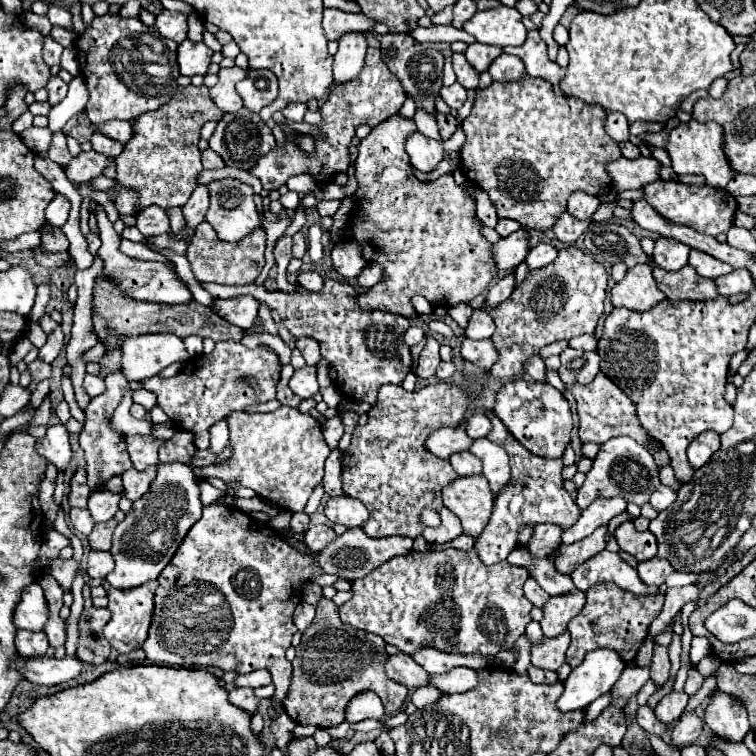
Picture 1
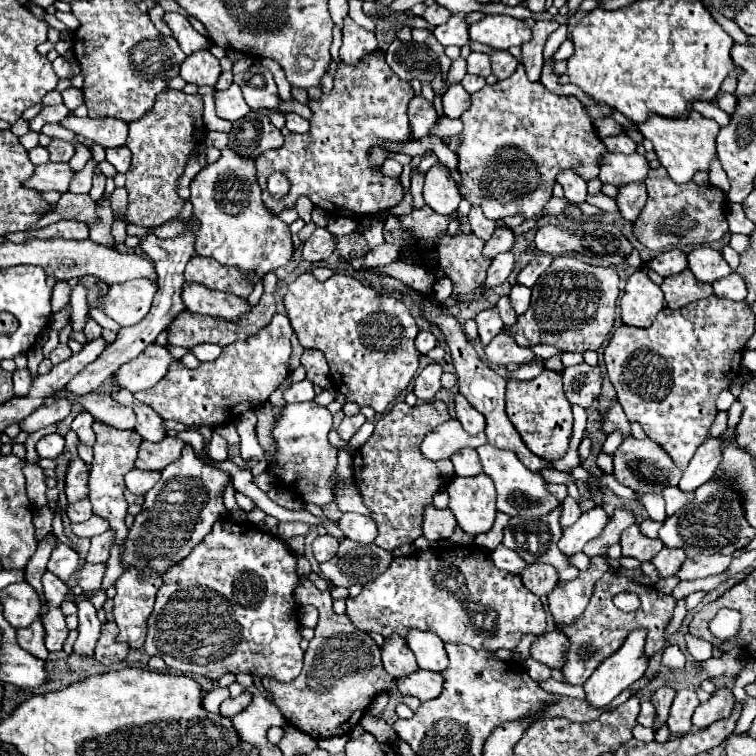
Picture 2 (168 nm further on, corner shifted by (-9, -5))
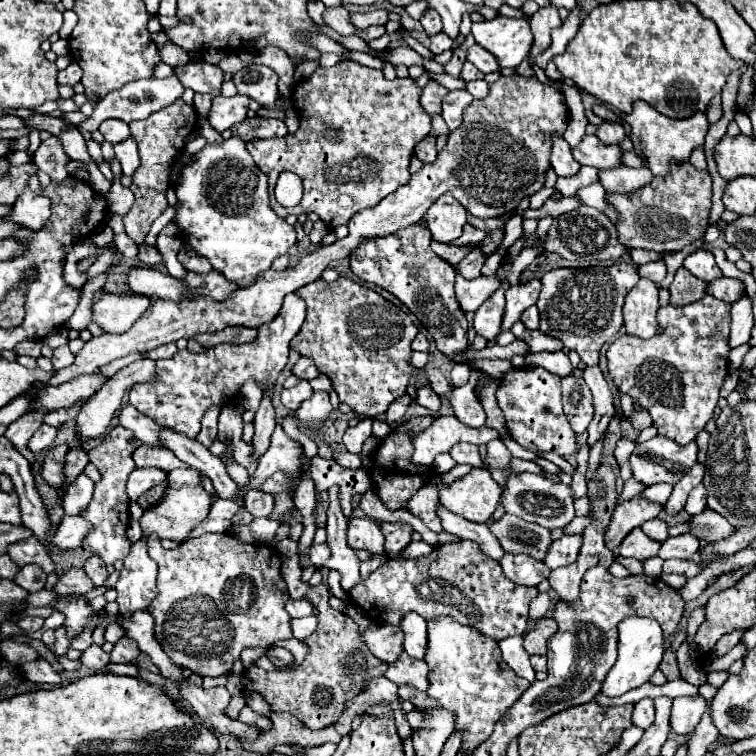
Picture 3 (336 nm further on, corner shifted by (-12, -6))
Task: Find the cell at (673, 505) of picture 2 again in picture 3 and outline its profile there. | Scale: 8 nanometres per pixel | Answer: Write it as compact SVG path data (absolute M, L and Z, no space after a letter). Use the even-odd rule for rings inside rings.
M698 485L694 491L689 493L688 501L686 501L684 509L686 509L690 515L696 515L696 513L700 513L704 507L706 507L706 489L704 489L704 485Z

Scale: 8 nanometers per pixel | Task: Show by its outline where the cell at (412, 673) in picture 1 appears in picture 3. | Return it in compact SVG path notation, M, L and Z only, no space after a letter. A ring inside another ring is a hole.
M374 623L370 625L368 631L362 633L362 639L366 641L368 649L372 655L376 655L384 663L396 663L400 655L404 653L404 633L396 625L386 625L386 623Z

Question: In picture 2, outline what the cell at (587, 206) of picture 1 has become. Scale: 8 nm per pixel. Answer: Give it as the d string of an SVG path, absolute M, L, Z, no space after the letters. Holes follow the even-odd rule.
M563 170L561 174L557 174L557 182L563 186L565 198L569 202L585 202L587 182L579 174L575 174L573 170Z

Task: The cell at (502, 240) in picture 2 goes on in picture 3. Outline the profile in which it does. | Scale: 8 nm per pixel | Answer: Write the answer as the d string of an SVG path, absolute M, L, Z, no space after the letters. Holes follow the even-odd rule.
M472 249L456 267L458 267L458 271L460 271L462 277L476 279L476 277L480 277L480 269L482 269L484 263L486 263L486 257L480 255L480 251Z

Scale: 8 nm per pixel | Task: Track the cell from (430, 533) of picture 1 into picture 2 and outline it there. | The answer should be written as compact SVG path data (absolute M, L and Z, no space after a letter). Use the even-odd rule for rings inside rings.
M427 504L423 510L423 536L431 542L437 540L447 540L453 530L455 530L457 522L453 518L451 510L437 510L433 504Z

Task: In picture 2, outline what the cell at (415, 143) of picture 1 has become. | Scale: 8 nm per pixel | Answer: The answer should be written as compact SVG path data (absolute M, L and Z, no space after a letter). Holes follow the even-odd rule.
M435 164L427 174L425 174L425 188L423 188L423 198L429 208L443 216L453 216L461 194L457 190L455 180L449 176L447 166Z

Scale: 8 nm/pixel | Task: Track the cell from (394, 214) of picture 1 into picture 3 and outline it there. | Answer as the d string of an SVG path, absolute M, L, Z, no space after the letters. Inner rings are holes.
M430 81L430 83L422 89L420 103L422 103L424 111L426 111L430 117L440 115L440 111L442 111L442 99L444 99L446 93L448 93L448 89L444 89L442 85L438 85L436 81Z

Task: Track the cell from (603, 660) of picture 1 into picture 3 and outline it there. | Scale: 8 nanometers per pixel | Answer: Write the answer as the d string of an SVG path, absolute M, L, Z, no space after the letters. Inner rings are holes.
M644 617L624 619L618 627L618 661L604 677L602 693L608 697L620 697L630 689L644 685L658 669L662 653L664 653L664 637L660 625L654 619L644 619Z

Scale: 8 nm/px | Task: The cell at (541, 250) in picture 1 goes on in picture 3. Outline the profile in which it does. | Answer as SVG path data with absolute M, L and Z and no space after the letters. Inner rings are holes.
M530 279L526 283L518 283L506 291L506 313L502 321L502 331L510 329L516 321L520 321L520 315L524 309L536 305L538 293L540 293L540 279Z

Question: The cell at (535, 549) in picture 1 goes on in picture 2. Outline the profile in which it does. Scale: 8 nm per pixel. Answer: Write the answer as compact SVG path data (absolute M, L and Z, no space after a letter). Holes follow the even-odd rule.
M567 496L563 500L563 508L561 508L561 528L567 528L573 522L577 522L579 516L581 516L581 508L579 508L577 500L571 498L571 496Z

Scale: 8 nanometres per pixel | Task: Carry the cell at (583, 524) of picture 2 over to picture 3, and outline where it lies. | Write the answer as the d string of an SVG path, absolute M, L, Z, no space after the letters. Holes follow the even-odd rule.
M564 535L562 539L554 541L546 553L544 563L552 569L566 567L566 565L574 563L576 555L580 551L580 539L582 539L582 535Z

